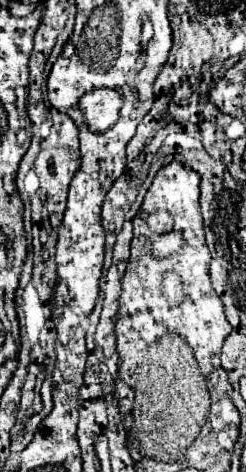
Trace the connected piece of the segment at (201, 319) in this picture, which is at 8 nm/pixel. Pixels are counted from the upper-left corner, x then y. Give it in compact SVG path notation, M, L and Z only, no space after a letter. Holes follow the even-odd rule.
M170 163L162 167L146 191L140 213L134 219L134 239L132 239L132 255L122 279L122 295L120 295L120 311L116 321L116 341L118 341L118 365L134 365L134 361L146 361L146 349L158 341L158 337L166 333L178 333L186 337L186 343L194 349L194 357L198 359L200 369L218 369L222 343L230 335L230 323L224 315L224 305L220 297L214 293L208 277L210 267L210 251L206 249L202 213L200 213L200 177L192 169L186 169L182 163ZM160 213L162 223L144 223L150 215Z

